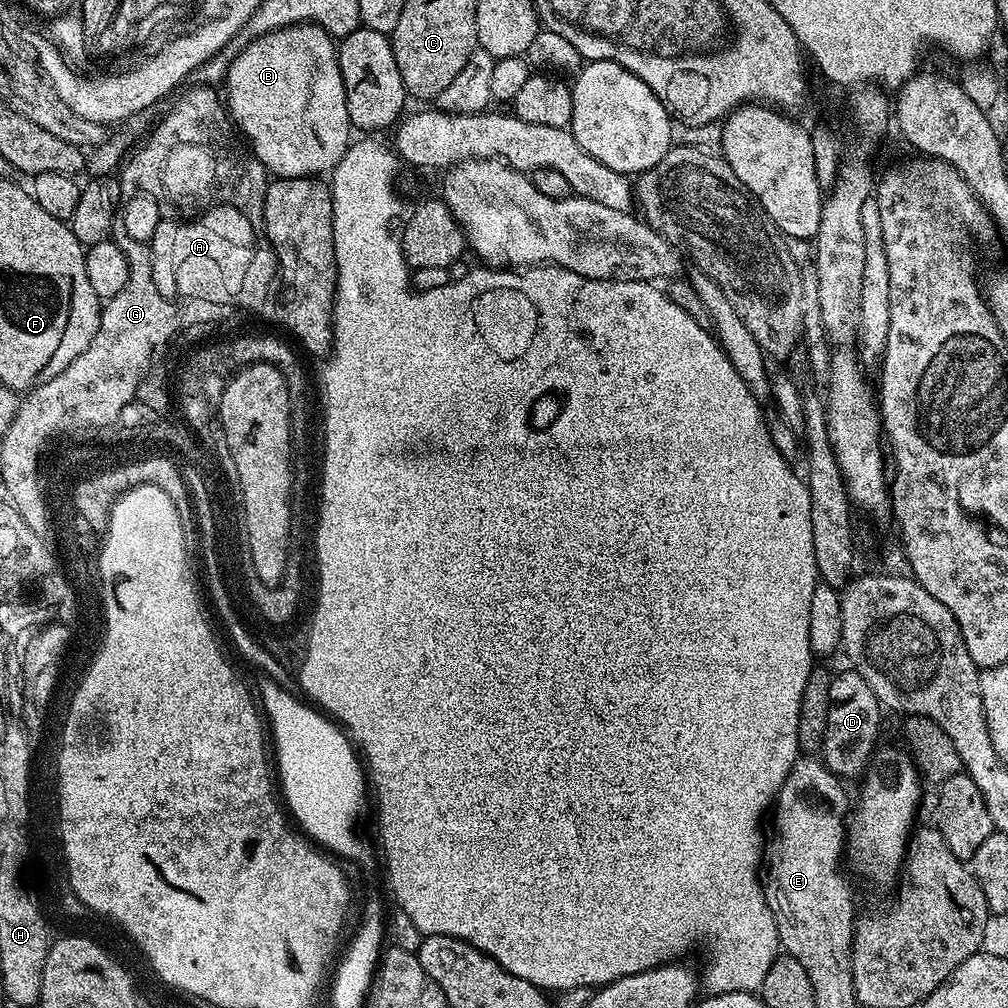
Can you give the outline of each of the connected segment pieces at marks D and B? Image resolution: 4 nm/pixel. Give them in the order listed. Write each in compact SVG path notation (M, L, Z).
M845 669L839 675L832 676L827 726L820 754L832 773L847 780L850 776L859 777L869 767L875 755L882 705L859 671Z
M307 23L279 28L247 43L228 64L226 108L242 136L244 131L243 139L250 145L252 155L276 178L316 178L324 174L320 172L331 173L350 147L346 90L337 41L324 28Z

